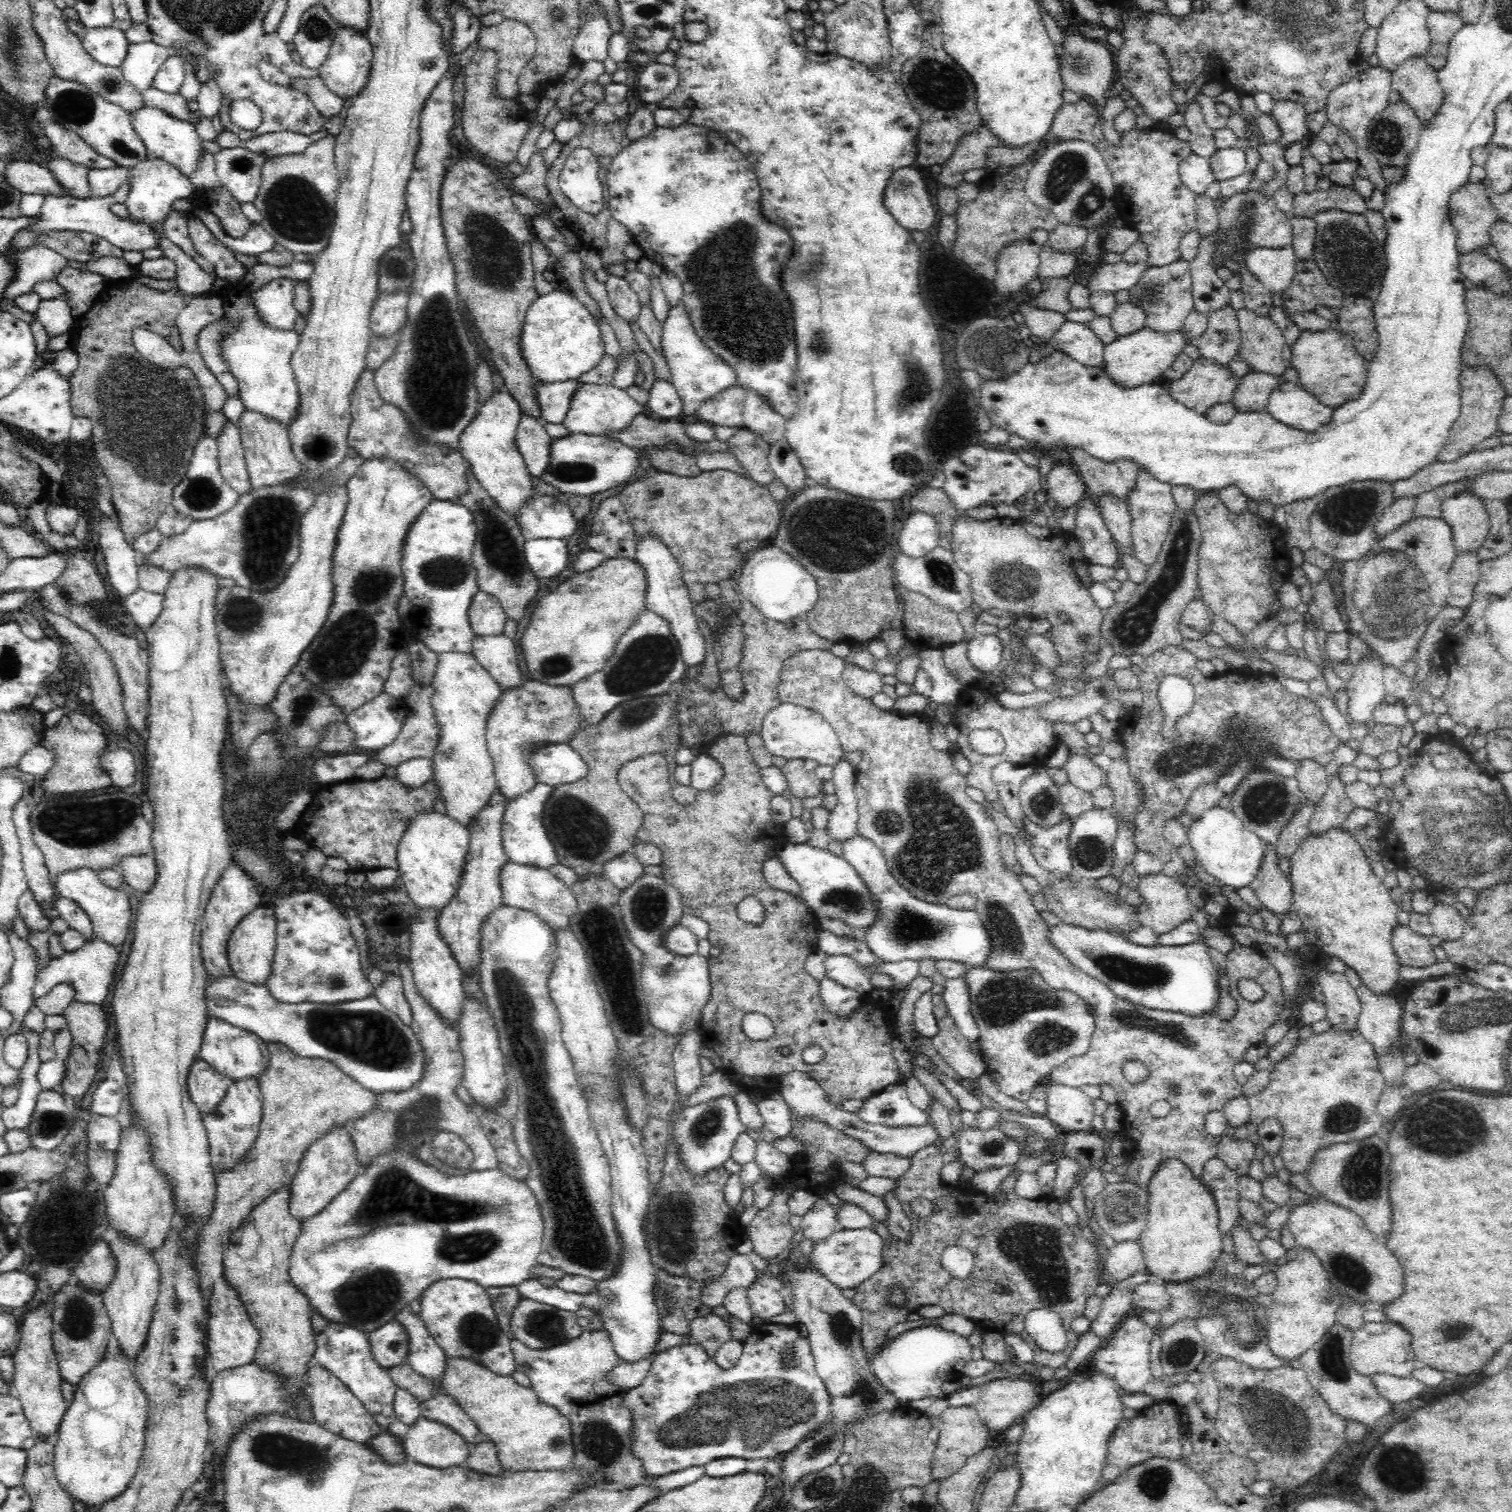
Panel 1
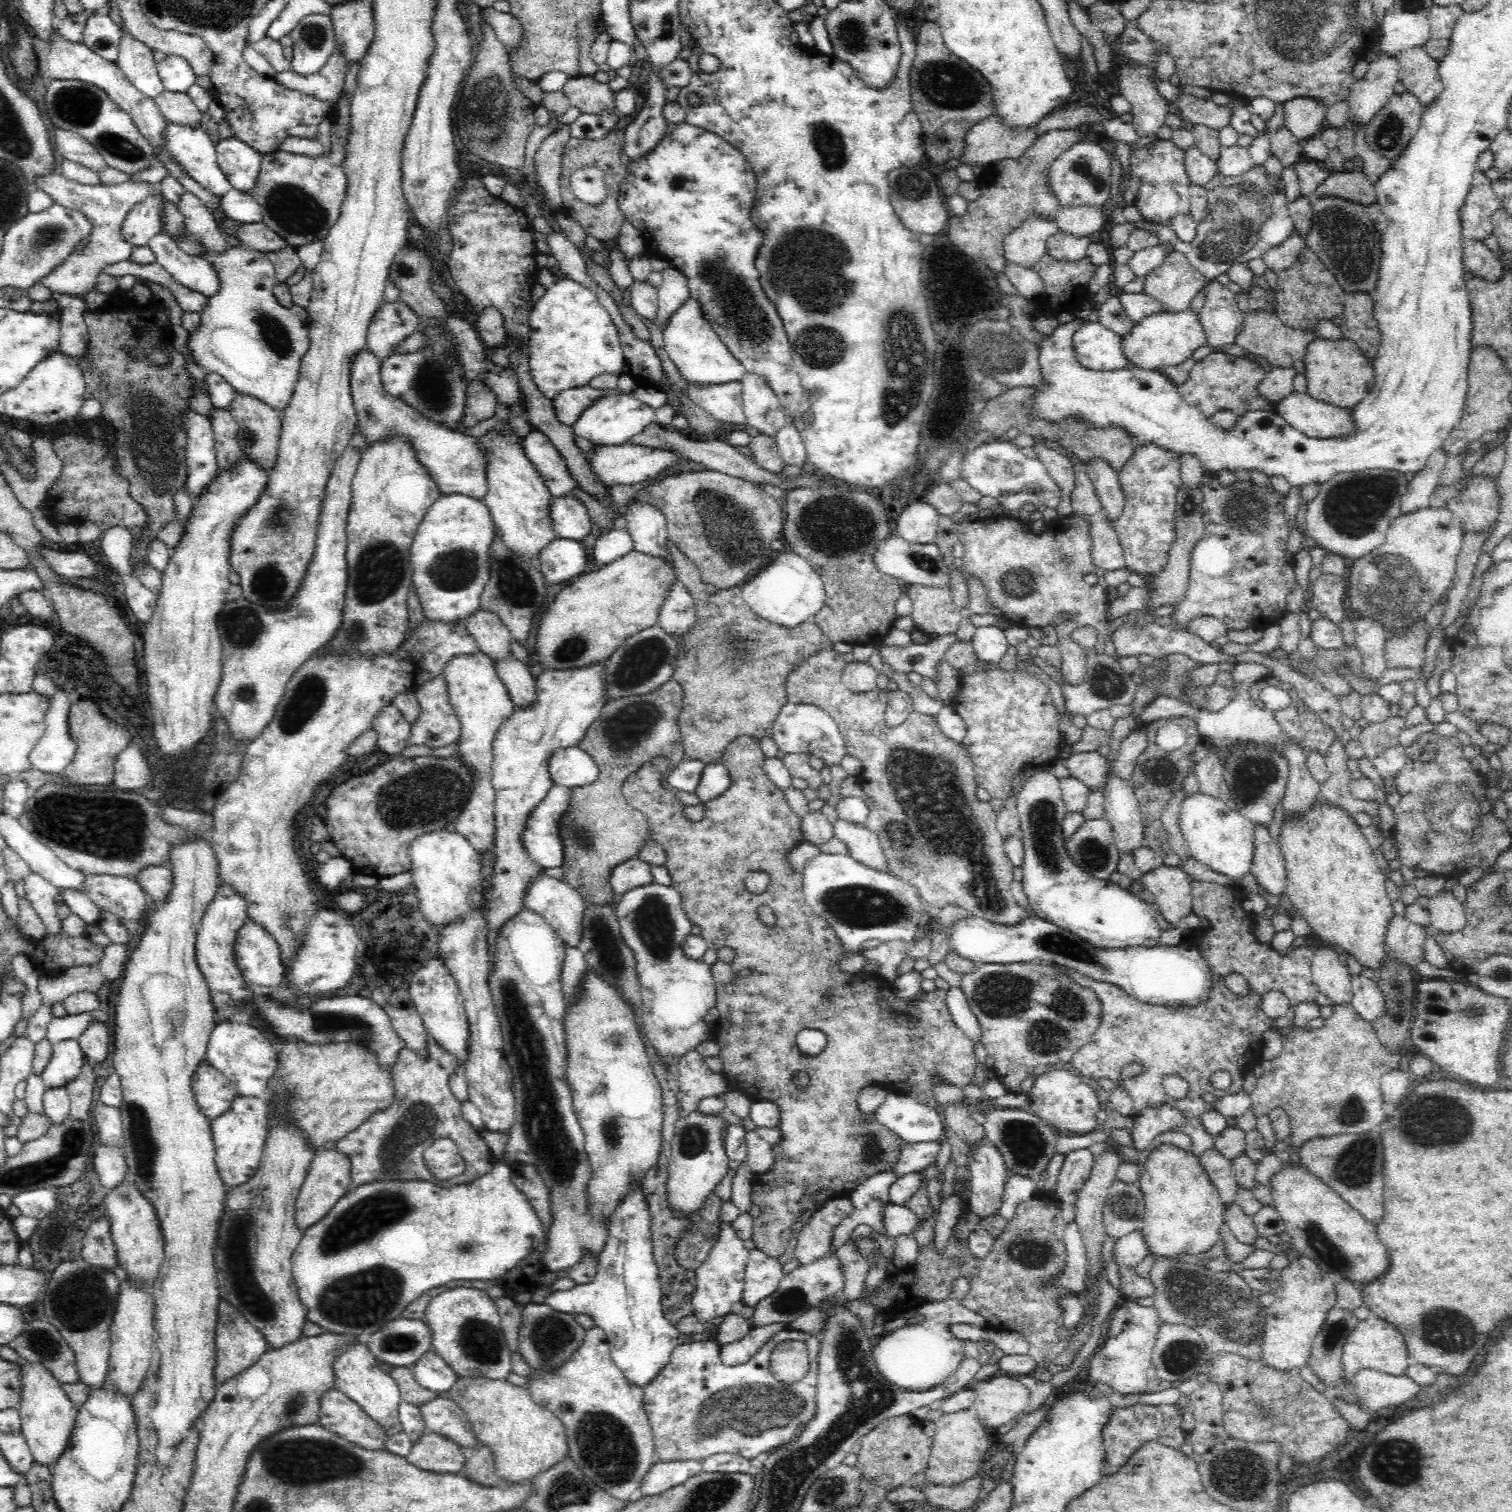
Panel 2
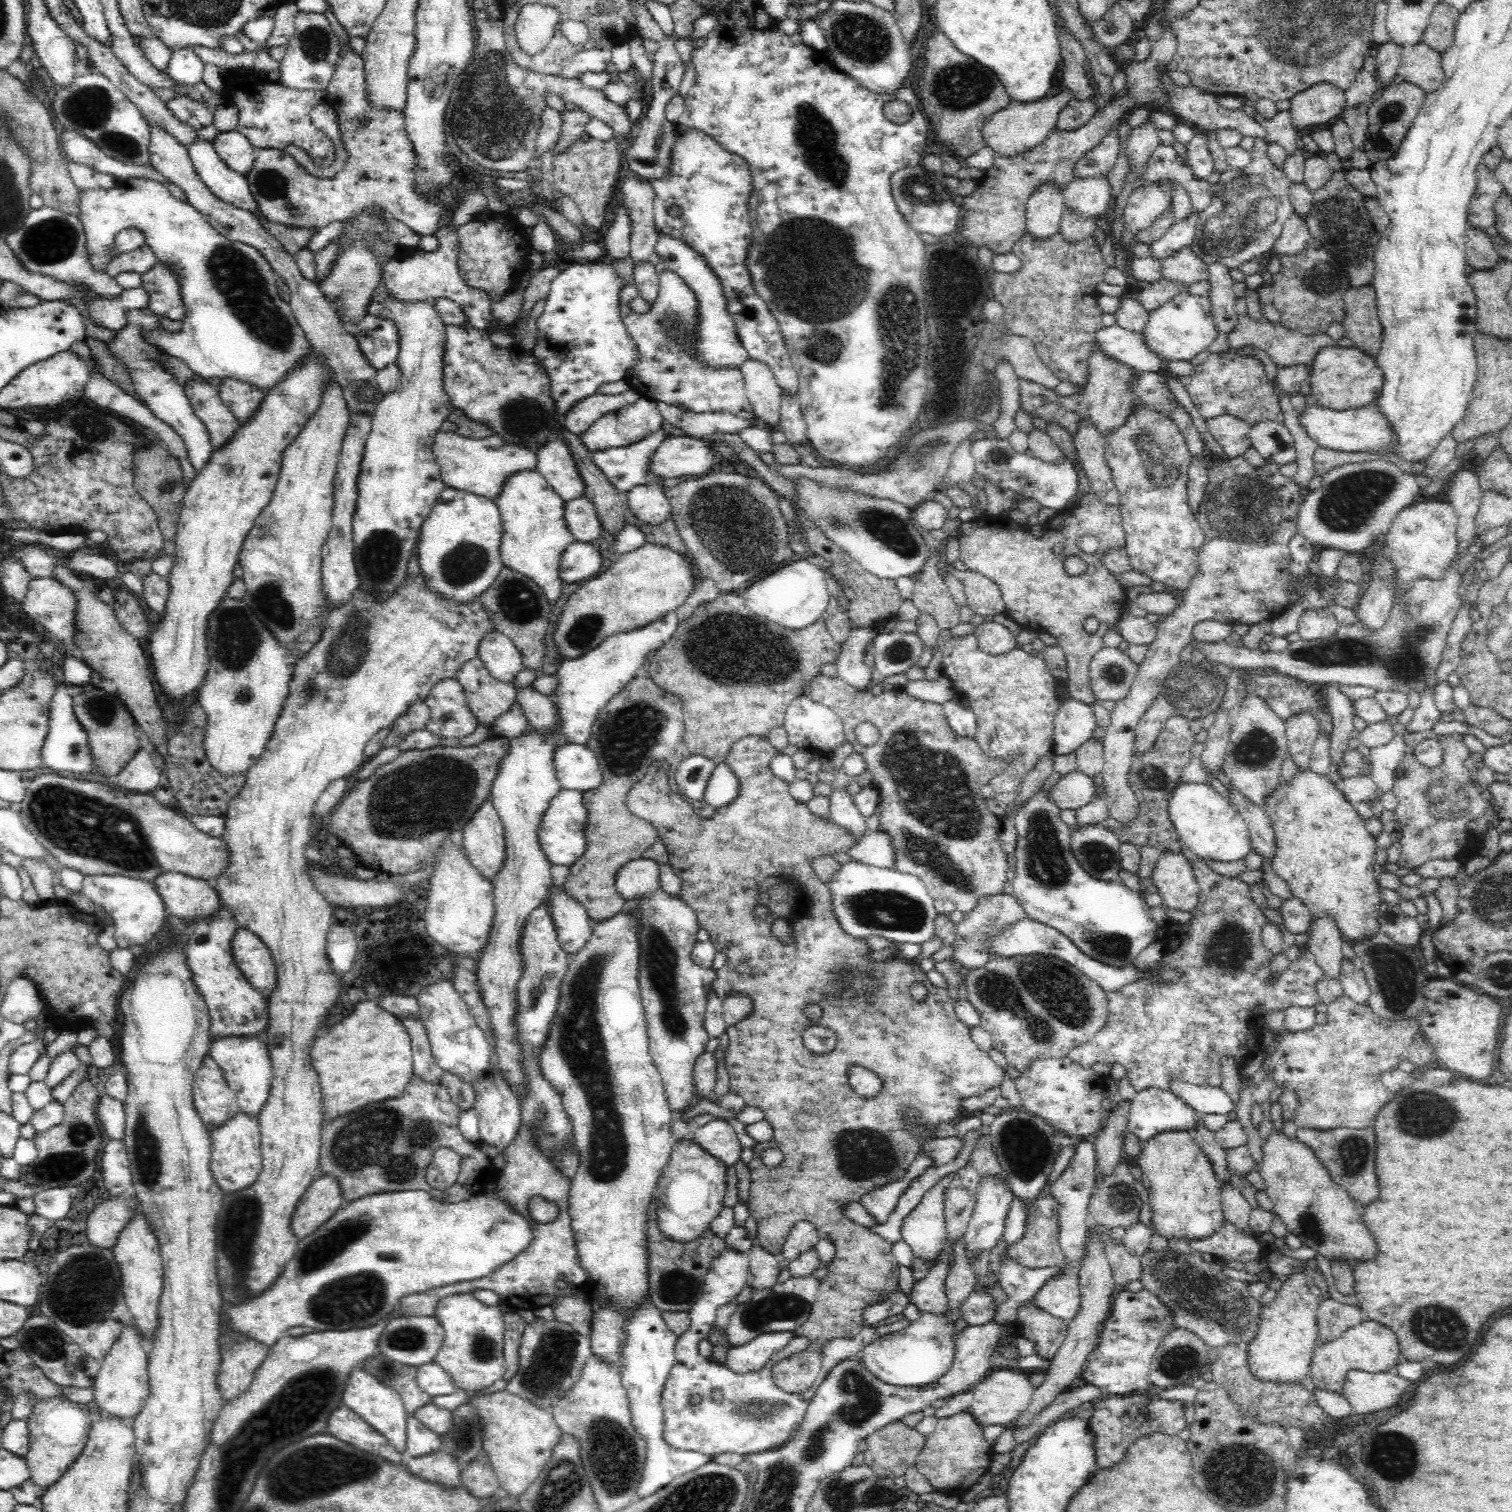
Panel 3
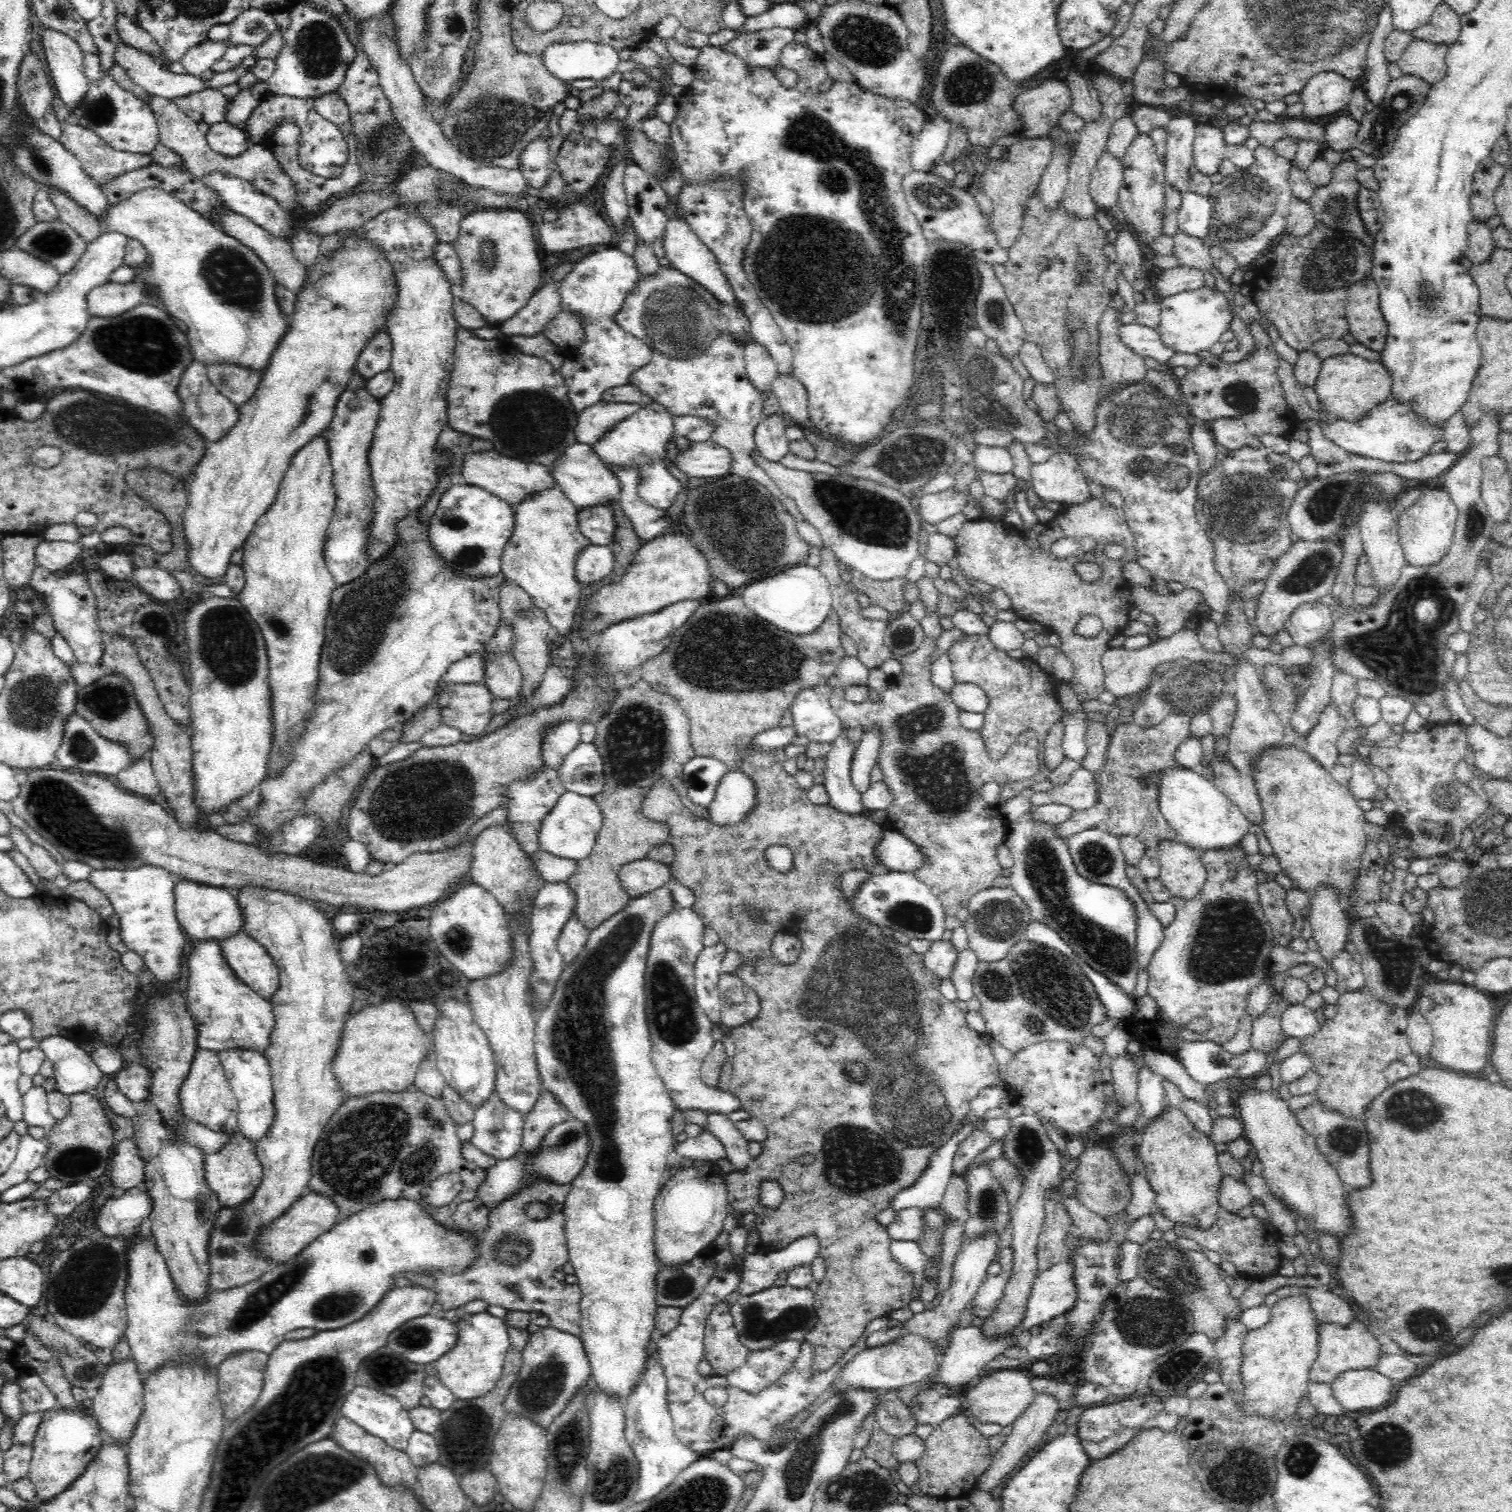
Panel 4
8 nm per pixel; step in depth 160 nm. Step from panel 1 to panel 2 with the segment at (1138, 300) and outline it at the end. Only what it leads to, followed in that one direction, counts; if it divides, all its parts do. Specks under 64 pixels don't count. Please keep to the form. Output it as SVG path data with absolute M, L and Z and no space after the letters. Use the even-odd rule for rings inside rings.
M1174 251L1144 279L1142 293L1159 302L1161 312L1180 314L1188 310L1194 297L1200 293L1206 279L1194 268L1185 254Z

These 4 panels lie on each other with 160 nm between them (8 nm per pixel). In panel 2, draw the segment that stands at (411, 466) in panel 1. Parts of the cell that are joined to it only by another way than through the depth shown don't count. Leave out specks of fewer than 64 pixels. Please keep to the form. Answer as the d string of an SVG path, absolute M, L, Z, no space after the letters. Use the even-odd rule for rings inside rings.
M369 351L353 363L351 395L357 417L355 430L369 447L394 436L403 438L442 495L463 495L475 500L486 496L485 462L475 447L475 438L424 419L405 402L386 393L381 384L380 360Z

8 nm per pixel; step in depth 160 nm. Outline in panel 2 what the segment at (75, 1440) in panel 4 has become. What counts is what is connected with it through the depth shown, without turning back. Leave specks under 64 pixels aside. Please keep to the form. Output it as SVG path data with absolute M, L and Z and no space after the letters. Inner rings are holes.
M21 1361L19 1385L20 1398L17 1407L21 1418L21 1432L34 1459L52 1468L70 1442L69 1434L77 1408L74 1408L72 1401L64 1392L60 1380L56 1379L56 1375L43 1362Z

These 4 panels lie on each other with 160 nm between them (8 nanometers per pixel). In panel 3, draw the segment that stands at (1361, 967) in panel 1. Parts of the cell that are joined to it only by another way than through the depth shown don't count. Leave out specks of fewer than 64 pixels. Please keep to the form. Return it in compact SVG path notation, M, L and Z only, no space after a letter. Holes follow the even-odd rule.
M1306 770L1306 772L1296 772L1294 776L1292 776L1292 780L1282 780L1278 784L1276 790L1272 792L1272 796L1268 798L1268 802L1264 804L1264 809L1271 821L1277 843L1277 852L1271 867L1276 871L1276 875L1288 884L1288 888L1292 891L1294 897L1300 900L1308 908L1313 920L1322 920L1322 918L1332 920L1337 926L1337 931L1340 933L1341 938L1351 945L1360 944L1360 942L1366 942L1366 940L1372 940L1376 934L1380 933L1381 928L1378 916L1380 916L1383 888L1380 887L1374 871L1375 853L1378 850L1376 839L1367 830L1365 820L1356 812L1355 806L1350 804L1344 796L1337 791L1337 787L1329 782L1329 778L1327 776L1318 776L1315 772L1310 770Z

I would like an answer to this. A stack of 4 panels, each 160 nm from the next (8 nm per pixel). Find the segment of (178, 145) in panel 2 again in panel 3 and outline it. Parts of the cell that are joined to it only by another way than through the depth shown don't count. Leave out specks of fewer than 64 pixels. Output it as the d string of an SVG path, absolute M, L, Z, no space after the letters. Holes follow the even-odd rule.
M196 133L185 148L200 180L220 200L228 201L248 214L259 209L253 199L250 182L224 164L212 142Z

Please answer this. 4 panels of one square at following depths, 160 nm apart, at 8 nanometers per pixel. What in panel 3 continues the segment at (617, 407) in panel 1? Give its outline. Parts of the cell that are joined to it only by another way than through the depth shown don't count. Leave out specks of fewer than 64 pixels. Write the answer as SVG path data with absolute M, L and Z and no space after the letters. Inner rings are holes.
M640 396L634 404L616 408L614 412L608 412L608 414L600 416L598 420L594 420L581 434L581 441L589 451L627 447L642 440L651 432L661 429L663 422L664 418L656 407L656 401Z

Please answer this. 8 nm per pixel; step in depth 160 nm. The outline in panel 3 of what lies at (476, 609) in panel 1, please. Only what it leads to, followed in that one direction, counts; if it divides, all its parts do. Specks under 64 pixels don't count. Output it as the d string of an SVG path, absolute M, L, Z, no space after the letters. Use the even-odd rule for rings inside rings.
M490 630L480 639L477 656L490 669L492 675L514 682L523 664L518 647L506 634Z

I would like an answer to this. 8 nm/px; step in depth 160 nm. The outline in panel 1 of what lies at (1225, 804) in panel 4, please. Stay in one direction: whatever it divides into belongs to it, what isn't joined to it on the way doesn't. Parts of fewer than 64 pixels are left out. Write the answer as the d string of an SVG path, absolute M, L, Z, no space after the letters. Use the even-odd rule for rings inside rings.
M1220 806L1200 814L1200 820L1194 821L1189 827L1188 842L1204 871L1220 881L1220 884L1233 889L1251 886L1266 854L1266 845L1260 838L1248 831L1232 810Z

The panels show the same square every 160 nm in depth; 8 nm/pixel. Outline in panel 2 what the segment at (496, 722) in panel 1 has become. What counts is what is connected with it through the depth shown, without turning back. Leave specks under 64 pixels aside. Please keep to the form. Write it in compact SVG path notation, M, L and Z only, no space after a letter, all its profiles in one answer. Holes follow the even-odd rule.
M594 664L588 668L576 668L576 670L546 670L546 671L536 671L535 674L535 699L528 705L514 706L513 711L500 723L500 726L496 729L496 734L493 736L491 751L492 751L492 776L491 781L492 785L496 789L495 792L495 833L496 833L496 850L497 856L497 866L496 866L496 876L494 876L493 890L491 891L491 908L488 910L488 953L493 953L493 940L495 939L497 930L500 928L500 925L508 918L511 917L515 912L521 911L524 909L522 907L522 894L524 894L524 888L526 884L530 882L529 880L536 874L540 873L543 870L540 867L534 865L532 861L522 853L522 847L520 847L520 834L524 830L524 824L526 824L526 817L528 813L545 797L545 794L548 792L548 789L553 785L552 779L548 774L548 759L549 756L552 756L552 753L556 749L566 748L569 746L576 746L580 740L584 738L585 732L588 730L588 727L597 719L597 716L600 714L600 709L606 704L605 698L603 698L603 680L601 680L600 671L603 667L603 664Z

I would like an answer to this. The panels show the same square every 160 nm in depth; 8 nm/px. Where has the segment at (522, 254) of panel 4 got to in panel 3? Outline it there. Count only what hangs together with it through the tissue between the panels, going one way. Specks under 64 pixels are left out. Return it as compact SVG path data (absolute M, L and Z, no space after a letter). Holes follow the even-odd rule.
M445 224L436 232L440 246L432 252L416 253L402 260L390 259L385 263L383 279L383 290L392 300L404 304L416 304L416 302L431 301L440 297L453 300L464 313L465 324L478 330L486 330L491 323L489 304L494 298L487 294L468 288L460 278L457 267L457 236L455 227Z

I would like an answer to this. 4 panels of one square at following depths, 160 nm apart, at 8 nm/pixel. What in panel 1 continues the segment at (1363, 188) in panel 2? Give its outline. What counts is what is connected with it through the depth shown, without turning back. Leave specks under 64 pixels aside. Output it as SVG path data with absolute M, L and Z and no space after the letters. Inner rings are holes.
M1334 186L1334 188L1321 189L1320 192L1302 192L1295 195L1292 208L1286 213L1289 220L1292 218L1314 218L1320 212L1337 210L1350 214L1363 215L1367 211L1367 201L1356 188Z

